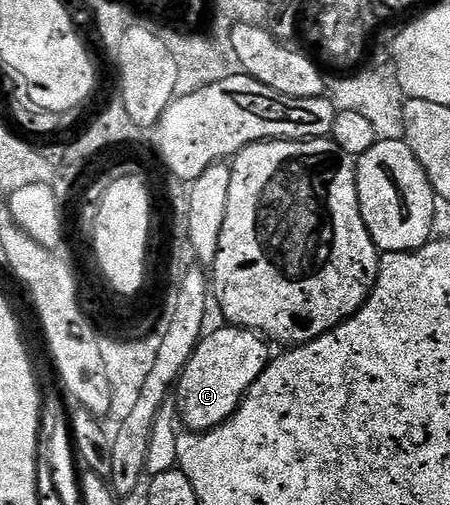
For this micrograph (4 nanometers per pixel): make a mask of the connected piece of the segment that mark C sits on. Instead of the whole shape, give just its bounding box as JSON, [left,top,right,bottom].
[173,323,273,433]

